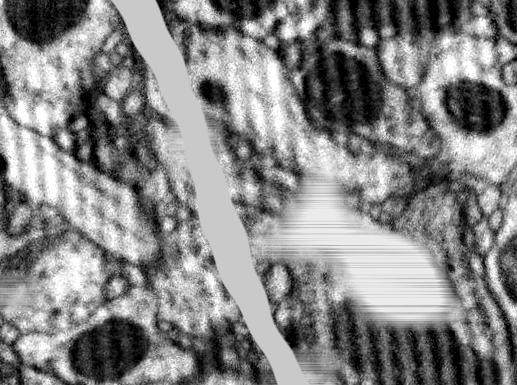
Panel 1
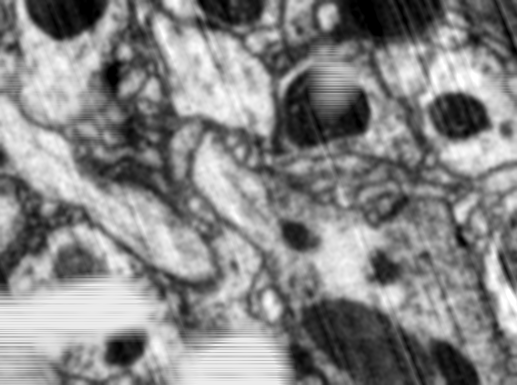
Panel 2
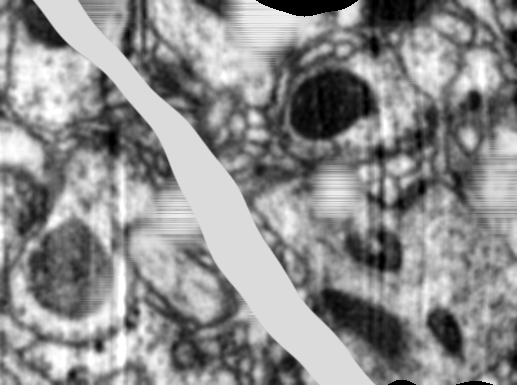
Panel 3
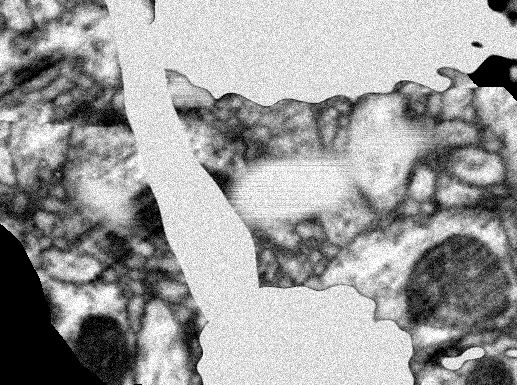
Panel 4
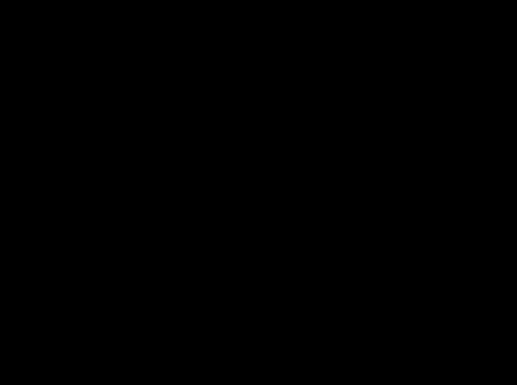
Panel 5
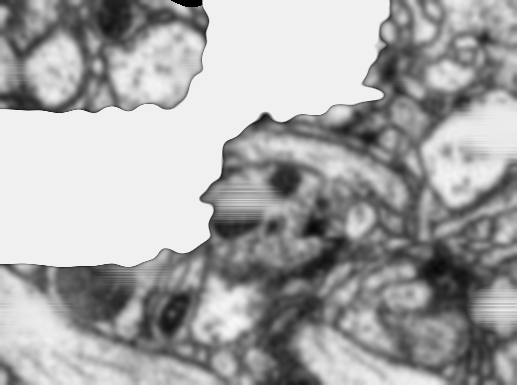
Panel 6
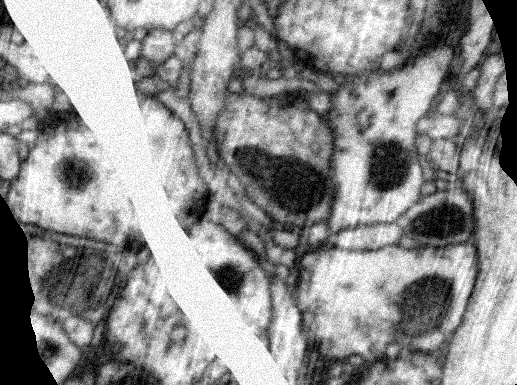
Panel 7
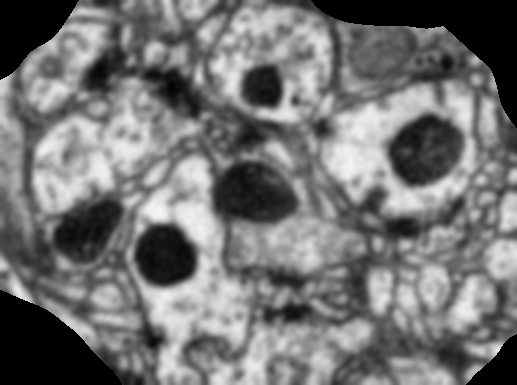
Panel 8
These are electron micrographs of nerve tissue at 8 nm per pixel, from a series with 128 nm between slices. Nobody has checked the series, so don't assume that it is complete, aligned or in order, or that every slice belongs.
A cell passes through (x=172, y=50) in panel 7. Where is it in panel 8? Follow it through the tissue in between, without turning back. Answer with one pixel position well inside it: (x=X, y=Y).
(x=433, y=288)

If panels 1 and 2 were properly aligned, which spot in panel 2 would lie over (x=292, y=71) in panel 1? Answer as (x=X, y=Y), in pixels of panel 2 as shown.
(x=276, y=79)

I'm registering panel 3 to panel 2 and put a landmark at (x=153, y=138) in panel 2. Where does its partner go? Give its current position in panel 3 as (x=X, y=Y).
(x=142, y=147)

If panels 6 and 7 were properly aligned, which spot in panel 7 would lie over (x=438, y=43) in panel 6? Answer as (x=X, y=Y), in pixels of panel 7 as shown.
(x=13, y=95)

